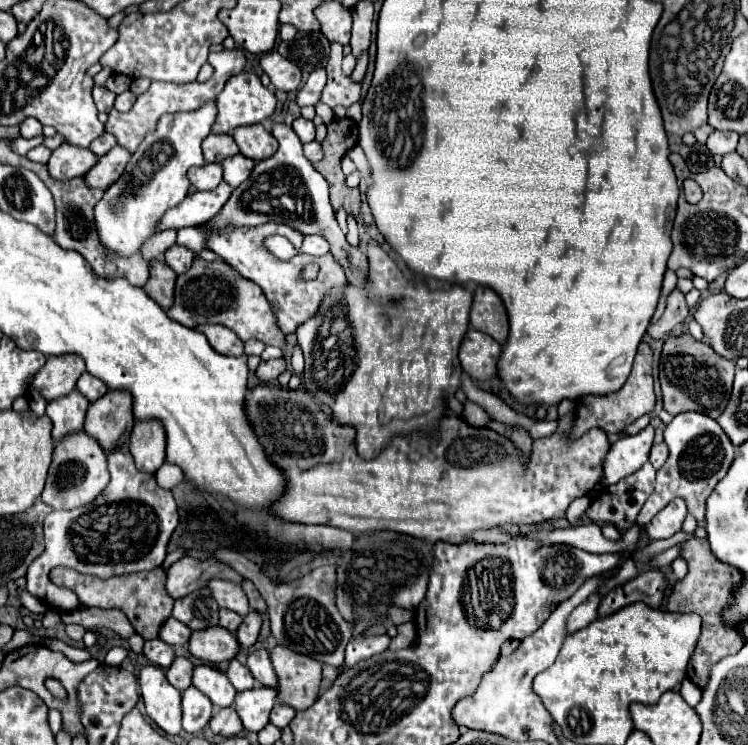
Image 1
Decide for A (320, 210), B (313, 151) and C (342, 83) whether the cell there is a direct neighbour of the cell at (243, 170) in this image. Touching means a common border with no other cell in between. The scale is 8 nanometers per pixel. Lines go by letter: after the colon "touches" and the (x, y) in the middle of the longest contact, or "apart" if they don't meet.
A: touches (247, 178)
B: apart
C: apart

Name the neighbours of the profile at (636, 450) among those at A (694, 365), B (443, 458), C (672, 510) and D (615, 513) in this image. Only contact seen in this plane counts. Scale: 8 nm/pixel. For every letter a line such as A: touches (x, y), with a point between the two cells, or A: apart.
A: apart
B: touches (604, 463)
C: apart
D: touches (626, 476)

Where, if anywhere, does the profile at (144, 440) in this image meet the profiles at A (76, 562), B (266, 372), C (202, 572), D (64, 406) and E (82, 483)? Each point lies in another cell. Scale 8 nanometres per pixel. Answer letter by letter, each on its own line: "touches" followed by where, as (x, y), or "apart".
A: touches (136, 465)
B: apart
C: apart
D: apart
E: apart

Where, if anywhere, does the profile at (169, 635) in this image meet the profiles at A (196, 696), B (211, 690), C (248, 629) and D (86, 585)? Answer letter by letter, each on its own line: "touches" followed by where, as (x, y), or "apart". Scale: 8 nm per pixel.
A: apart
B: apart
C: apart
D: touches (161, 624)

